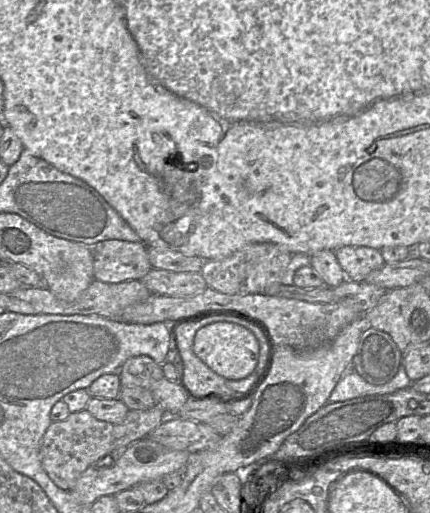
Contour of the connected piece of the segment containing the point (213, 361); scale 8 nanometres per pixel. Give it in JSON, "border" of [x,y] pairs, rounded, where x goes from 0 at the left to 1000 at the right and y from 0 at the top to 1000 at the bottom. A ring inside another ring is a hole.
{"border":[[[502,628],[463,641],[451,657],[453,692],[502,729],[533,741],[563,741],[586,729],[607,702],[607,673],[572,635]]]}

